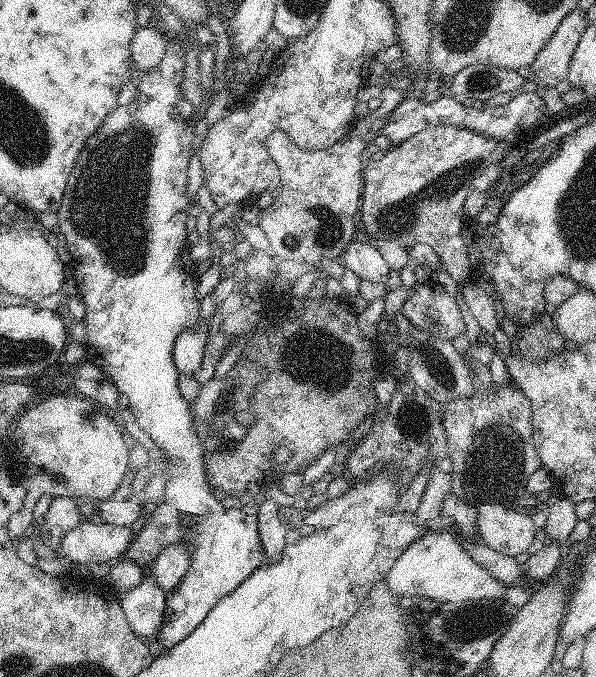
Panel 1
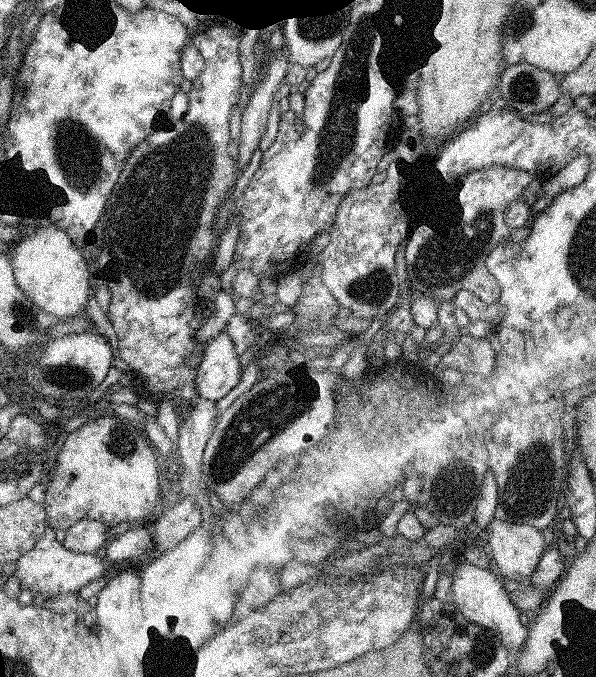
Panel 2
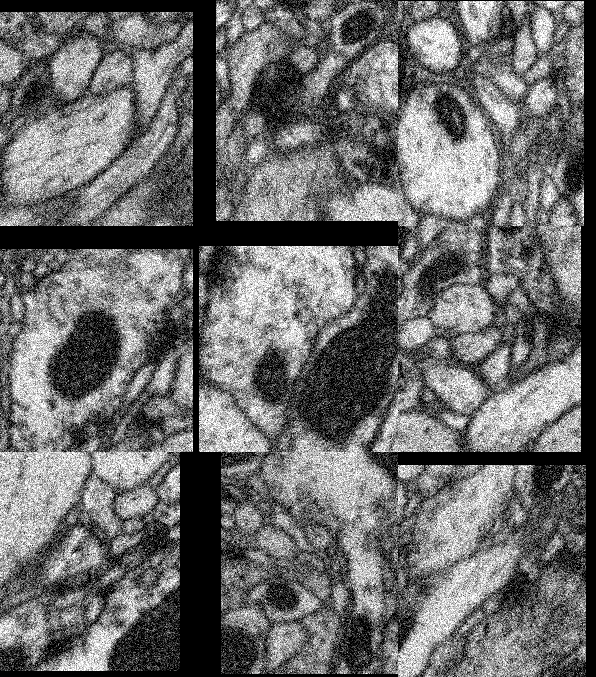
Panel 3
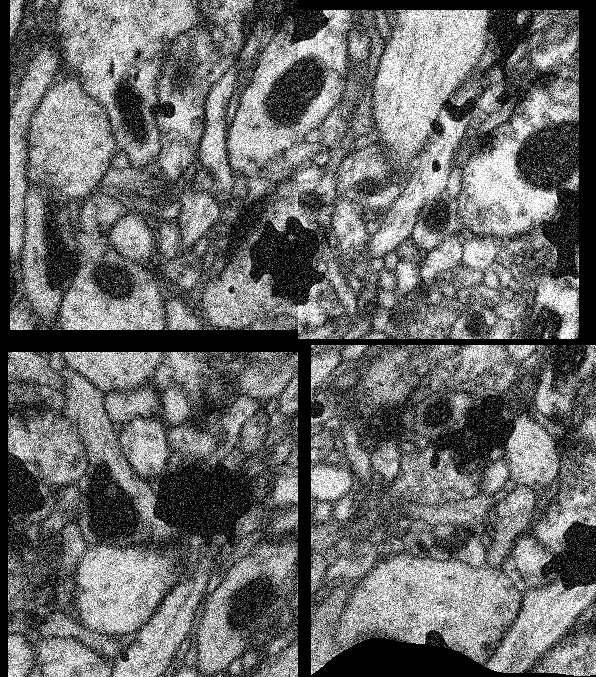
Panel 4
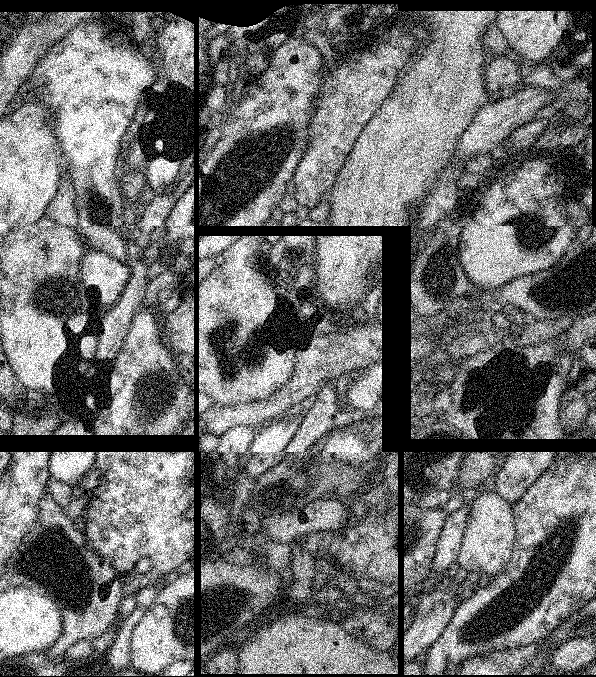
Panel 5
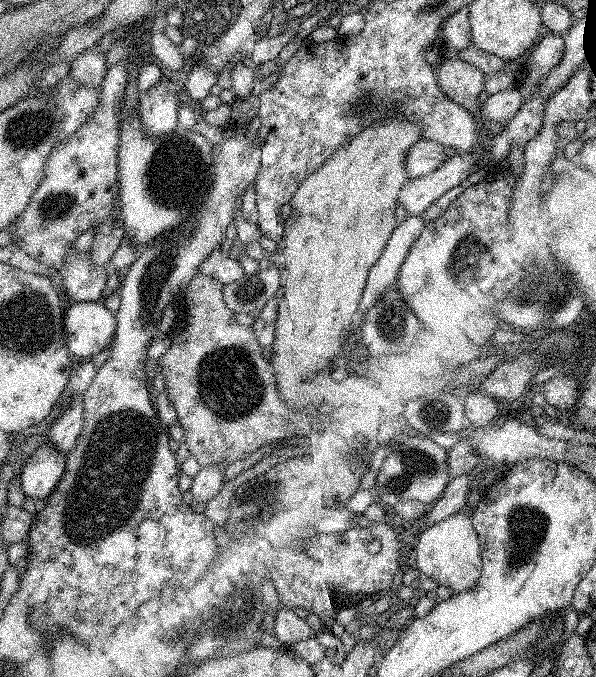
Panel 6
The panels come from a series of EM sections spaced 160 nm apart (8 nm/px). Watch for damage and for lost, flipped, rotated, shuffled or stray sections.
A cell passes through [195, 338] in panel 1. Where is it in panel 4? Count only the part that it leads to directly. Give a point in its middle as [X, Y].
[212, 155]

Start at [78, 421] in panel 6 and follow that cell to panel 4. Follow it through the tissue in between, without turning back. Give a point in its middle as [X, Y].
[121, 407]

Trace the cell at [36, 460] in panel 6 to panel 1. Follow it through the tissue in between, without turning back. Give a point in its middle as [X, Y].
[146, 604]

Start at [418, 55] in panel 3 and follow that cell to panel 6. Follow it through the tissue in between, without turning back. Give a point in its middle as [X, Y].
[89, 328]

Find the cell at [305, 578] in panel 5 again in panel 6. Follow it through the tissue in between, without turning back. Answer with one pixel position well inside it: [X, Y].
[290, 629]

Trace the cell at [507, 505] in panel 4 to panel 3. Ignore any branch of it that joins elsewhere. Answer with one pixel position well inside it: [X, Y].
[472, 347]

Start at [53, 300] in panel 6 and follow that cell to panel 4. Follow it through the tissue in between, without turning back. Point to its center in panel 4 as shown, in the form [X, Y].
[113, 314]

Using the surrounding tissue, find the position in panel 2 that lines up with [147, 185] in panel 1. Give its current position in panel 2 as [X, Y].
[188, 212]

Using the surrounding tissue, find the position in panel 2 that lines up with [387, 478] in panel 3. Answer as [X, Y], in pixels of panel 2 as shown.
[565, 292]

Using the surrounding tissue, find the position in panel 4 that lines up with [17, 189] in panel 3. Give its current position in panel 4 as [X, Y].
[131, 606]

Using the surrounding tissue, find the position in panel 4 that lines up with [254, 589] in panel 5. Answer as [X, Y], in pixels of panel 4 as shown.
[329, 536]

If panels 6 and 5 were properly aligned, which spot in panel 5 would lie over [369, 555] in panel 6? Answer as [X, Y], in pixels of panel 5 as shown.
[409, 550]

